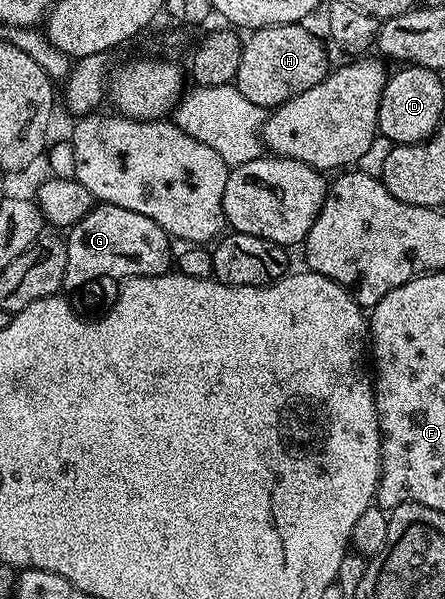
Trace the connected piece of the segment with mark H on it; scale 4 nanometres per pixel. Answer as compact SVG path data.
M285 23L275 27L259 27L242 45L240 69L236 80L240 93L249 101L267 109L279 107L292 97L312 89L326 78L326 51L322 43L302 23Z

